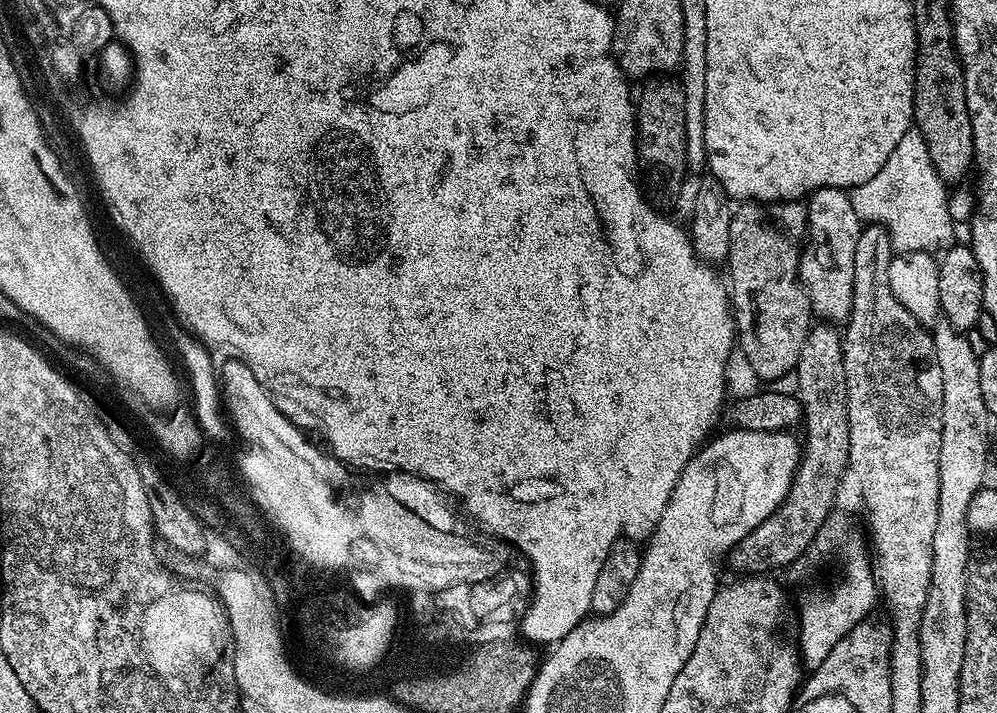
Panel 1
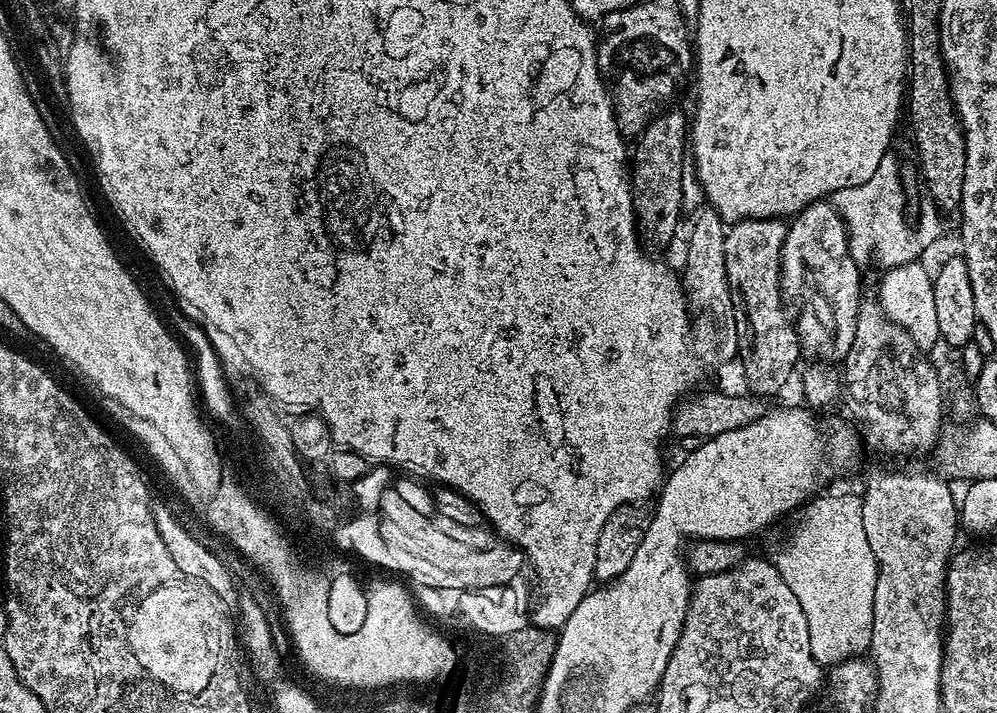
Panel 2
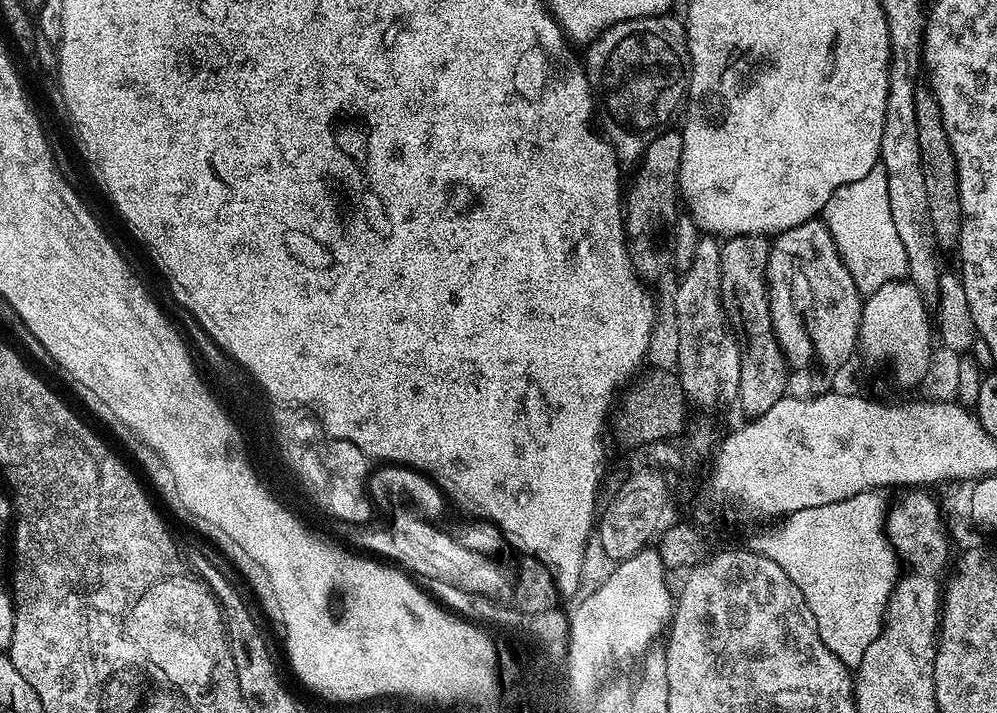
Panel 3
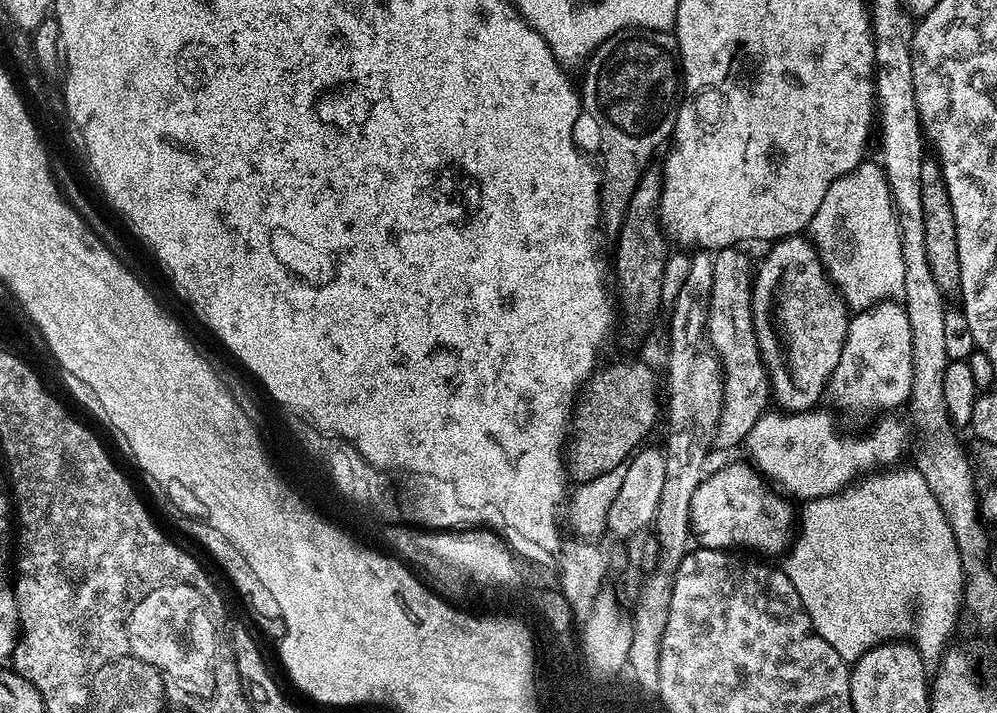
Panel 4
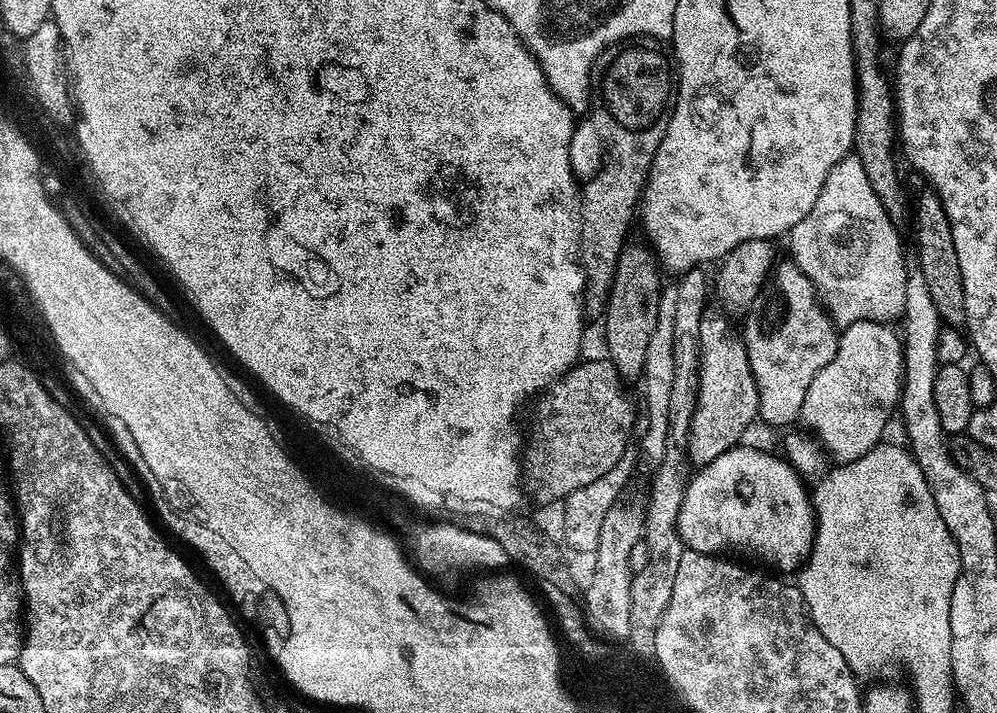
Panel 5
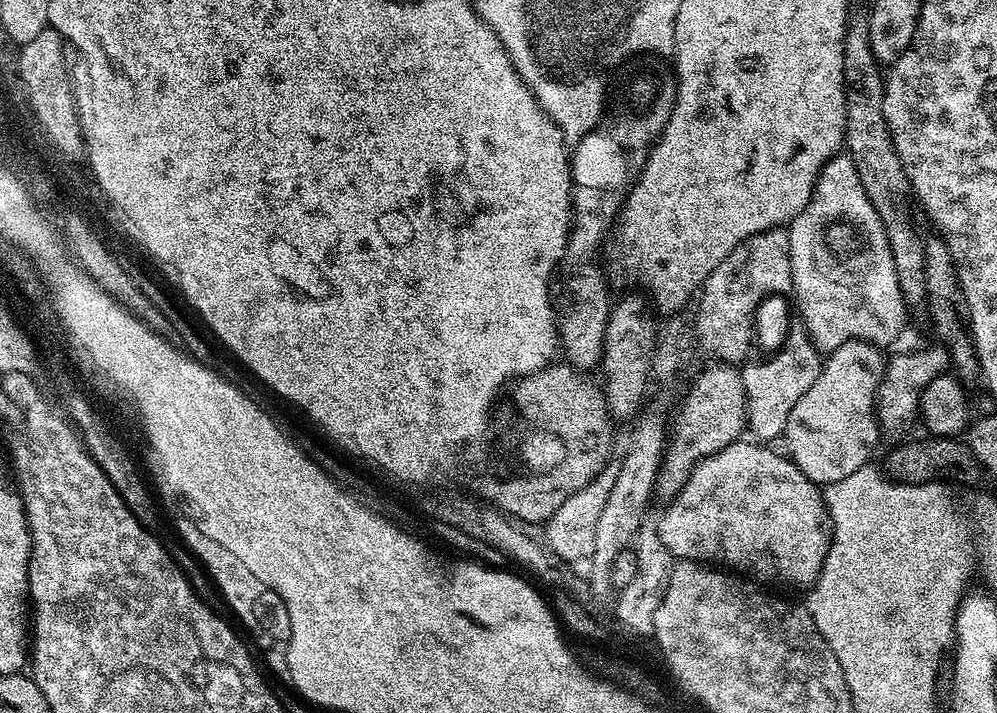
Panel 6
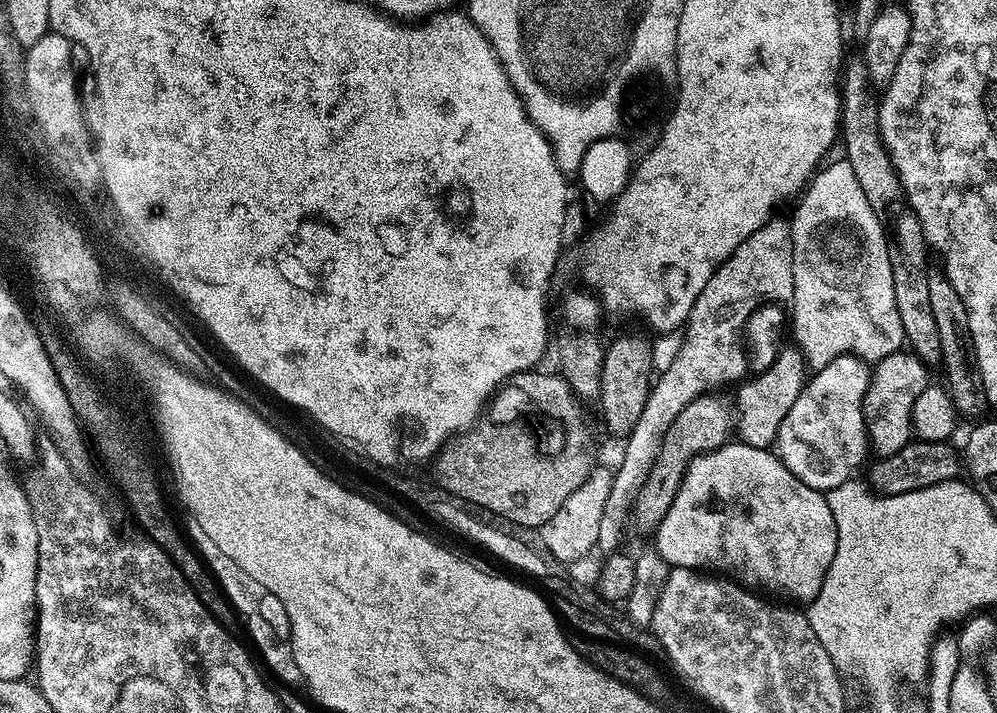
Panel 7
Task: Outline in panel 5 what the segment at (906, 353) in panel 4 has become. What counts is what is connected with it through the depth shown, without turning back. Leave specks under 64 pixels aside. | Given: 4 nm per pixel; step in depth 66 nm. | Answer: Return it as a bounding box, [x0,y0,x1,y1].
[799,320,904,465]

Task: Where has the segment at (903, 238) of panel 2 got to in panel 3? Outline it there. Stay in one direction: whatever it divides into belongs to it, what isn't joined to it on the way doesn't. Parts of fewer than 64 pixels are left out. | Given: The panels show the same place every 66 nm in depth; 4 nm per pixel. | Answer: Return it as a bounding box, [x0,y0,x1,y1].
[822,166,908,294]

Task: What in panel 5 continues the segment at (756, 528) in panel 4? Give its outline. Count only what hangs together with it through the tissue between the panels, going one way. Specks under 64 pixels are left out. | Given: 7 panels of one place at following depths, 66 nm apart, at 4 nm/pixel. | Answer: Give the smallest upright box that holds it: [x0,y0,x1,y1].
[677,446,816,574]

